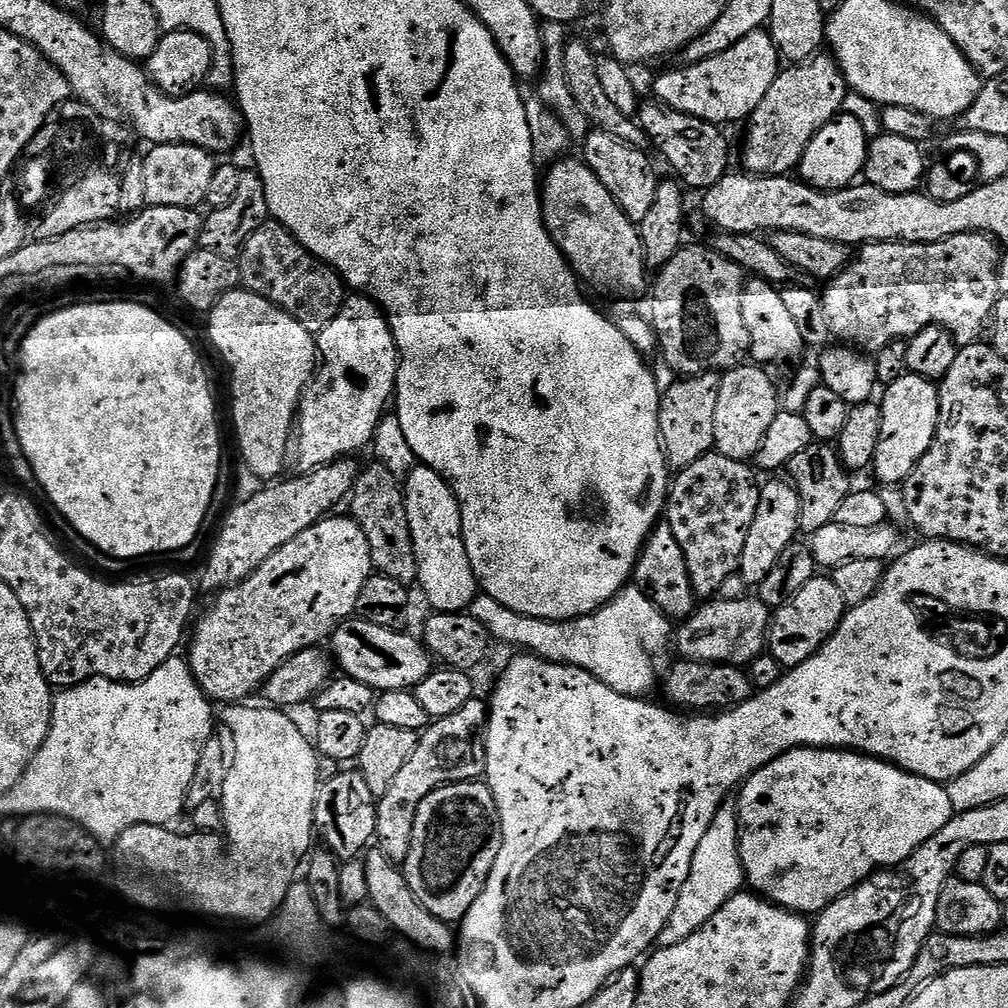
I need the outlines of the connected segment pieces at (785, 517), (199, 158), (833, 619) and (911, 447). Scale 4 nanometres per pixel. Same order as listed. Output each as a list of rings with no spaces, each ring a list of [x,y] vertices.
[[[780,478],[769,479],[772,481],[768,485],[765,483],[760,489],[758,511],[754,513],[754,522],[750,522],[750,534],[746,534],[746,546],[742,549],[739,573],[749,586],[758,586],[762,582],[762,578],[766,578],[766,574],[770,574],[770,570],[774,570],[774,562],[778,562],[782,550],[786,550],[786,546],[793,544],[800,532],[800,491],[787,479],[776,479]]]
[[[158,144],[147,149],[143,181],[146,186],[146,205],[178,206],[199,209],[210,194],[210,181],[214,178],[218,160],[213,153],[193,144]]]
[[[818,574],[790,602],[771,613],[768,626],[767,655],[773,656],[786,670],[806,662],[838,630],[846,605],[838,586],[827,575]]]
[[[906,374],[898,378],[898,382],[887,385],[883,391],[884,400],[879,401],[878,450],[872,459],[872,468],[881,485],[900,486],[934,442],[940,413],[940,390],[925,376]]]

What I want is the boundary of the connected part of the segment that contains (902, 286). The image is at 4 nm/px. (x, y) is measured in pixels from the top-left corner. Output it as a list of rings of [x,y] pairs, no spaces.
[[[963,232],[954,234],[945,240],[939,240],[933,244],[918,244],[915,246],[893,246],[888,242],[879,244],[866,244],[859,249],[860,257],[849,259],[848,263],[832,279],[829,279],[822,288],[820,301],[826,310],[826,322],[830,322],[830,330],[837,341],[843,342],[848,346],[855,346],[868,354],[875,354],[883,350],[886,345],[894,340],[908,340],[920,333],[926,326],[940,324],[945,330],[951,332],[956,339],[957,345],[975,344],[985,335],[986,325],[992,319],[992,310],[996,306],[1001,294],[998,290],[998,266],[1002,255],[1002,248],[997,241],[993,240],[987,232]]]

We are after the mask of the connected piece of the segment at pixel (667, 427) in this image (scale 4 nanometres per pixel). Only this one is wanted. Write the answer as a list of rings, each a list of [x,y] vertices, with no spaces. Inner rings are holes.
[[[707,372],[701,376],[676,378],[676,381],[669,388],[663,389],[660,397],[660,409],[658,410],[658,426],[660,427],[660,445],[664,447],[664,459],[667,460],[669,469],[686,468],[715,449],[714,414],[718,407],[719,389],[720,376],[714,372]]]

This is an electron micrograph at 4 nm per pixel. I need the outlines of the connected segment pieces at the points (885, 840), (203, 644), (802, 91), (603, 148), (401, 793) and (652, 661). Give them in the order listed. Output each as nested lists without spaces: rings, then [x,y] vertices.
[[[792,748],[789,752],[783,752],[777,760],[771,760],[765,768],[758,769],[753,776],[748,777],[739,792],[738,811],[742,829],[740,857],[747,887],[753,893],[763,896],[765,900],[772,901],[779,908],[788,908],[791,912],[801,914],[809,914],[808,912],[819,914],[829,908],[839,896],[851,892],[856,885],[868,879],[877,870],[888,870],[903,864],[906,858],[910,858],[910,854],[914,854],[914,850],[918,850],[918,846],[922,846],[922,842],[934,838],[934,834],[938,834],[938,830],[942,830],[942,826],[946,826],[946,822],[950,822],[950,818],[954,815],[950,794],[943,783],[903,772],[896,765],[886,760],[878,760],[874,756],[866,756],[863,752],[839,748]]]
[[[329,515],[302,530],[292,541],[270,554],[235,587],[225,587],[216,597],[221,596],[209,606],[208,613],[201,618],[196,633],[194,628],[191,633],[192,649],[186,652],[186,659],[200,687],[213,701],[243,701],[243,696],[250,695],[255,688],[257,691],[272,669],[283,660],[303,648],[319,645],[319,640],[327,641],[336,625],[355,613],[358,594],[362,594],[362,586],[374,572],[370,542],[366,542],[362,526],[351,515],[336,515]]]
[[[817,54],[811,60],[804,60],[800,64],[785,67],[774,78],[774,86],[766,90],[766,98],[758,102],[758,110],[754,110],[748,117],[746,124],[748,133],[744,136],[744,164],[749,173],[783,176],[791,173],[799,165],[806,146],[818,134],[818,130],[825,128],[835,116],[841,115],[844,100],[850,91],[844,80],[844,71],[831,55]]]
[[[592,130],[582,141],[584,147],[583,163],[587,164],[589,170],[610,190],[610,198],[626,214],[626,218],[631,224],[639,225],[642,218],[646,218],[650,206],[654,206],[654,194],[658,190],[660,180],[656,176],[656,168],[652,165],[652,160],[647,155],[645,149],[635,148],[610,134],[599,130]]]
[[[473,698],[462,706],[462,710],[455,711],[441,720],[432,720],[428,727],[419,733],[414,754],[406,758],[402,770],[398,770],[398,775],[390,786],[381,794],[376,802],[376,834],[375,843],[379,851],[388,855],[389,860],[393,862],[403,862],[407,860],[410,854],[410,842],[414,834],[414,818],[418,814],[418,806],[436,788],[442,788],[446,784],[456,784],[459,780],[480,780],[486,772],[486,746],[484,738],[488,726],[489,705],[480,701],[480,698]]]
[[[625,586],[608,604],[590,615],[574,620],[544,620],[518,614],[489,595],[479,593],[468,609],[469,615],[487,627],[493,639],[520,646],[549,663],[572,664],[592,672],[606,686],[637,698],[657,687],[661,679],[660,659],[670,652],[674,628],[670,618],[648,593],[635,586]]]

